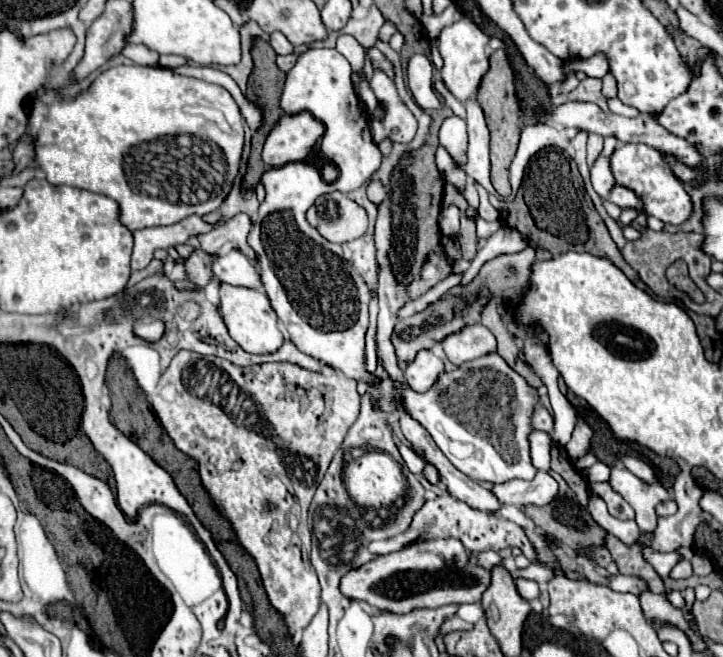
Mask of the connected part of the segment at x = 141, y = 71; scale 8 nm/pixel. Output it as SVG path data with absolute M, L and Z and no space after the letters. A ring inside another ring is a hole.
M140 65L112 67L112 69L104 71L86 93L82 93L70 101L58 101L56 95L52 91L48 91L48 93L44 93L44 97L34 101L34 105L30 109L28 127L30 127L32 135L36 135L36 161L38 161L40 169L46 173L46 179L52 185L72 185L72 187L86 189L86 191L92 191L98 195L106 195L106 197L118 201L118 205L122 209L120 221L130 231L144 229L144 227L156 227L156 225L172 225L172 223L182 221L188 215L204 217L204 215L216 211L228 197L228 193L234 185L234 179L238 177L242 149L244 149L244 119L238 113L238 105L232 99L232 95L220 85L192 79L192 77L174 73L172 69L166 69L166 67L140 67Z

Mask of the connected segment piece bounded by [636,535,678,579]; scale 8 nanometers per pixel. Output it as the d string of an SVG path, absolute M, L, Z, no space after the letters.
M640 535L636 543L642 543L642 551L646 551L646 559L650 559L650 565L654 567L654 571L656 571L662 579L668 579L668 573L670 573L670 569L676 565L678 555L676 555L676 553L656 551L656 549L652 547L652 539L650 539L648 535Z

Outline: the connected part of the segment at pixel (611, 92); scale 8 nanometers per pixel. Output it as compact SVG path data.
M610 71L602 79L602 95L604 99L614 99L618 95L618 85L614 83L614 75L610 75Z

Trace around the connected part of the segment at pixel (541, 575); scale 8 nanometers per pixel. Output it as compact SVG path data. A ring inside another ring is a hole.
M530 563L526 569L518 569L518 571L516 571L516 577L534 579L536 583L544 585L544 583L552 577L552 571L546 569L546 567L542 567L542 565L538 565L538 563Z

